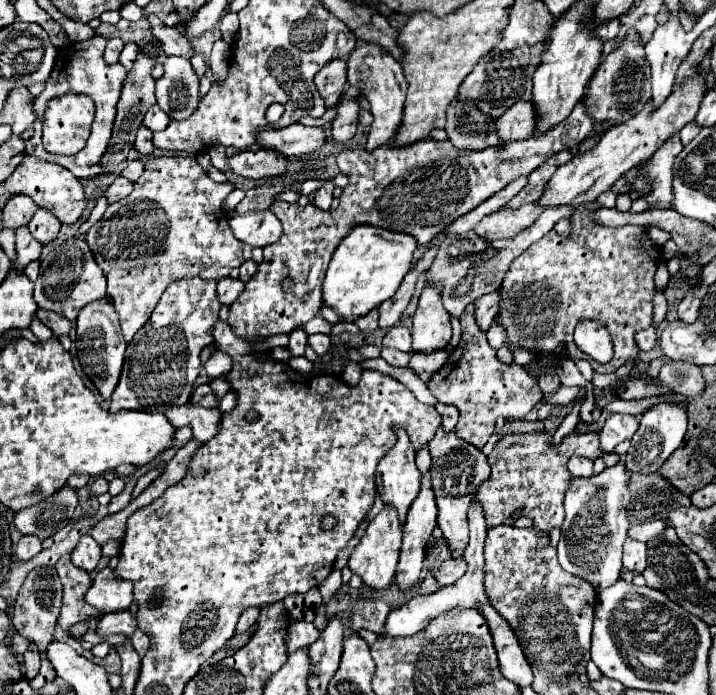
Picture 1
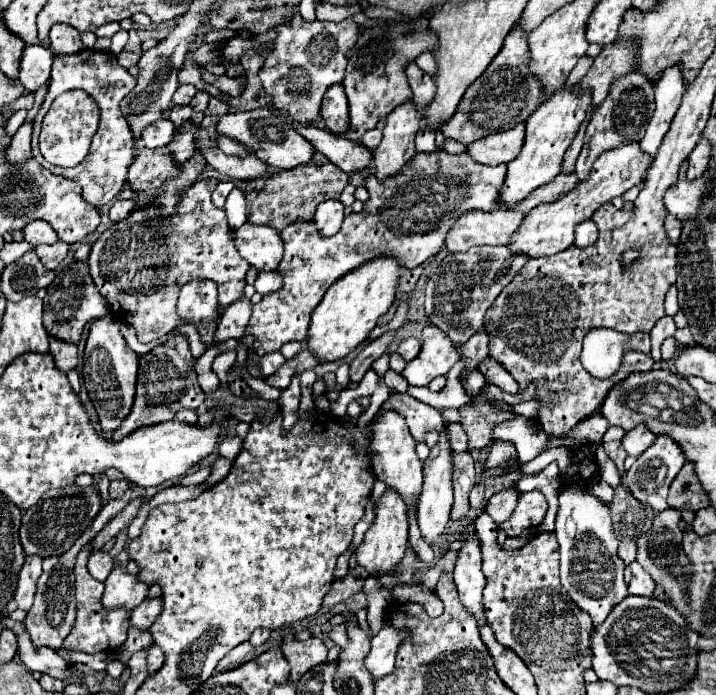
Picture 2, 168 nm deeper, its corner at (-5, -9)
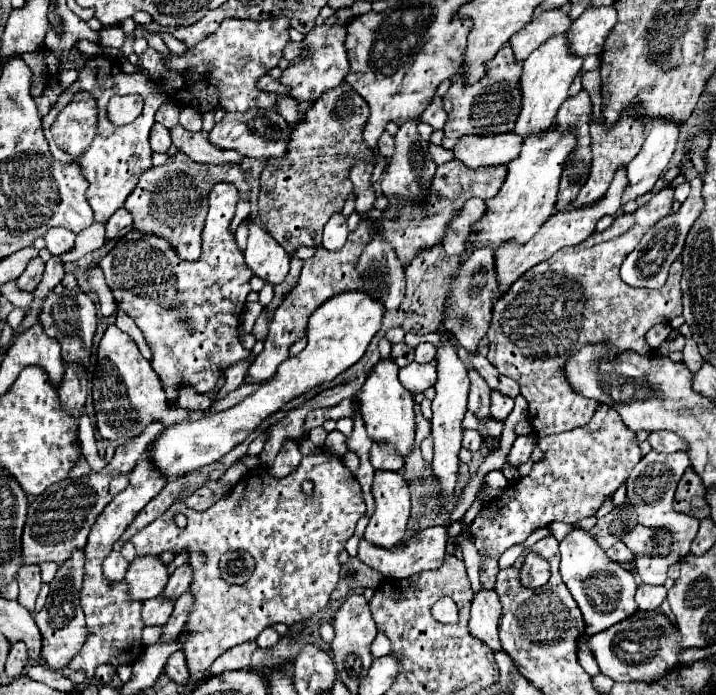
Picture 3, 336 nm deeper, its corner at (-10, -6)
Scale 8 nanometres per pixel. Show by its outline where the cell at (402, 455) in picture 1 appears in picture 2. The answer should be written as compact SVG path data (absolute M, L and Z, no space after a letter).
M381 412L377 424L373 424L373 450L377 450L377 478L393 488L407 506L413 506L419 500L423 484L423 464L415 454L417 442L409 434L405 420L393 412Z

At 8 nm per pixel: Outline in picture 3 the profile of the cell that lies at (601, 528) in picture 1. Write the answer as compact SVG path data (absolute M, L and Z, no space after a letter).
M574 529L562 543L560 543L560 575L570 589L574 601L578 603L584 623L586 623L586 633L596 635L600 631L606 631L608 627L628 619L630 615L636 613L636 579L630 571L622 569L618 563L610 561L608 555L590 539L590 533L584 529Z

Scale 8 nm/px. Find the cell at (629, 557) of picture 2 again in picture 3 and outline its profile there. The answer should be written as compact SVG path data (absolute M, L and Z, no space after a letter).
M622 541L614 543L614 545L606 551L606 555L608 555L612 561L616 561L616 563L624 563L624 561L632 563L632 553L630 553L630 549L628 549Z

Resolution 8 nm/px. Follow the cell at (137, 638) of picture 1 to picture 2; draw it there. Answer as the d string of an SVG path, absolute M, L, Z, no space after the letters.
M151 644L149 646L149 652L147 652L147 670L149 670L149 674L155 674L159 668L161 668L161 664L163 664L163 650L159 648L159 646L155 646L155 644Z

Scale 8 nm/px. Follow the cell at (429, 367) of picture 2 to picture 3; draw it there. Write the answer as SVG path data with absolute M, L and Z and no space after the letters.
M410 363L400 369L400 383L412 393L424 393L428 387L436 383L436 363Z

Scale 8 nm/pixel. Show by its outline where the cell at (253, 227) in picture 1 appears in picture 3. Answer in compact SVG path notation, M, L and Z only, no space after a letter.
M250 223L248 227L248 247L244 251L244 257L252 273L262 281L268 281L270 285L282 283L288 275L288 253L258 223Z

